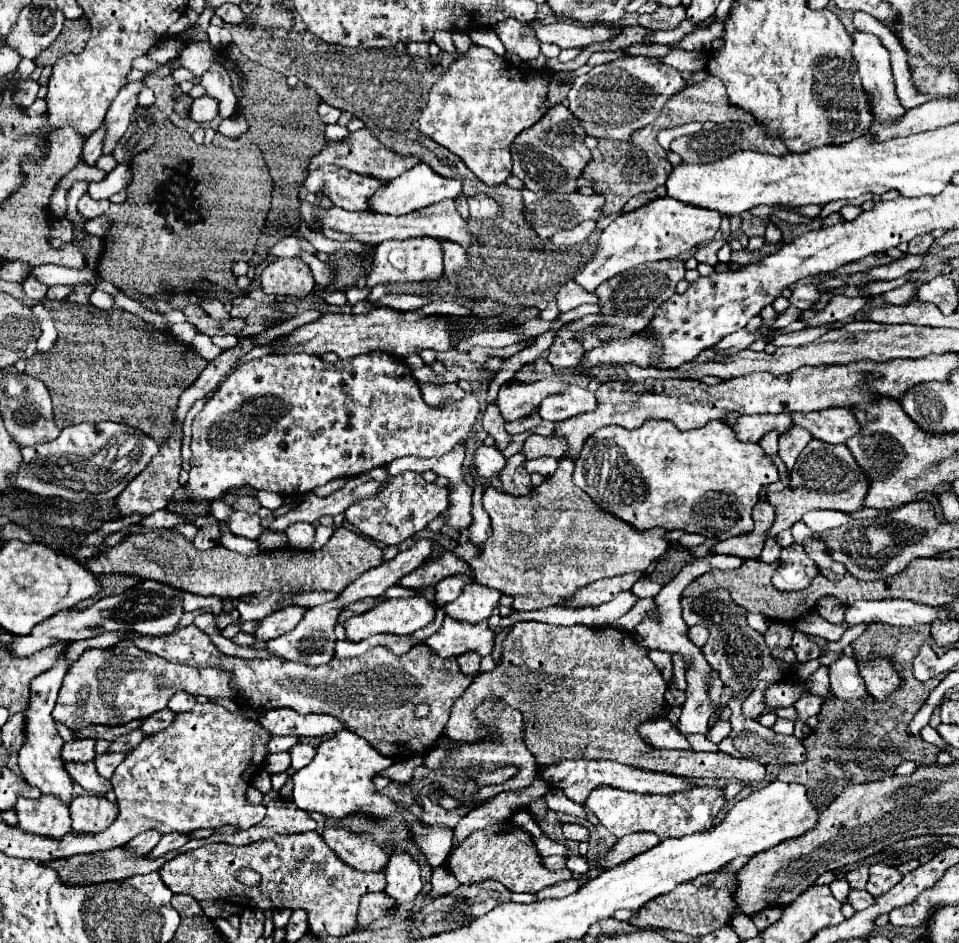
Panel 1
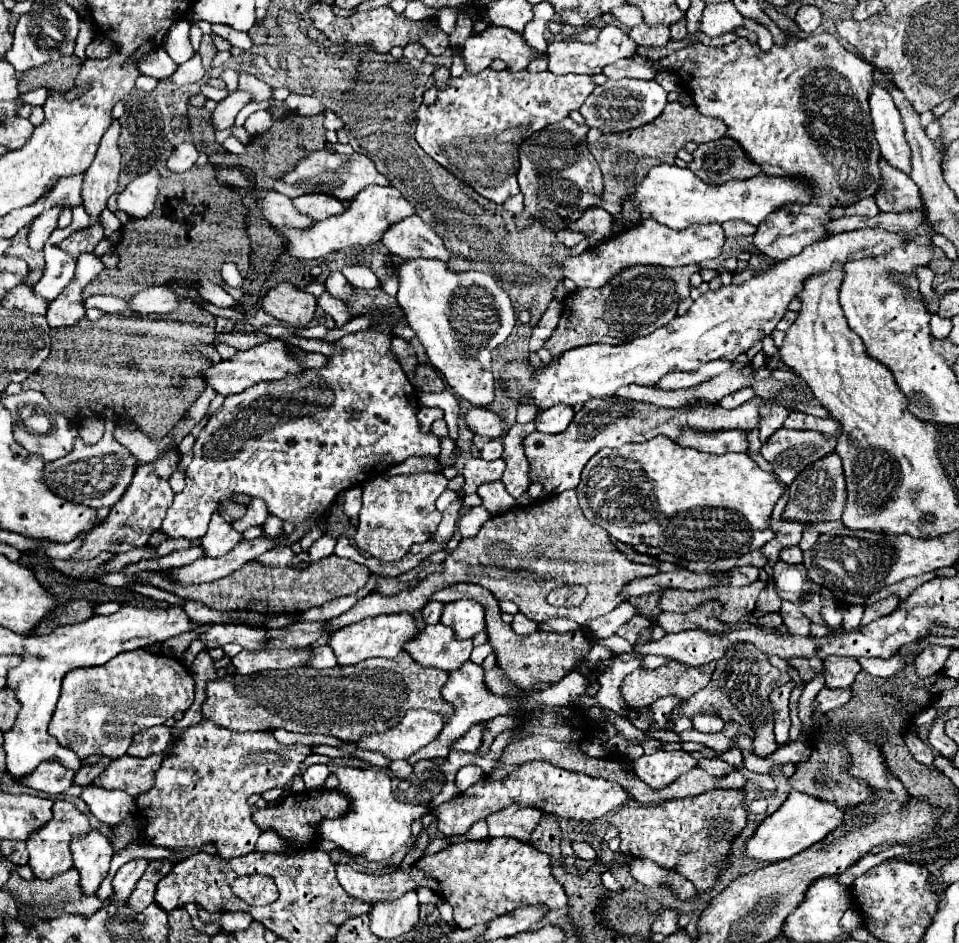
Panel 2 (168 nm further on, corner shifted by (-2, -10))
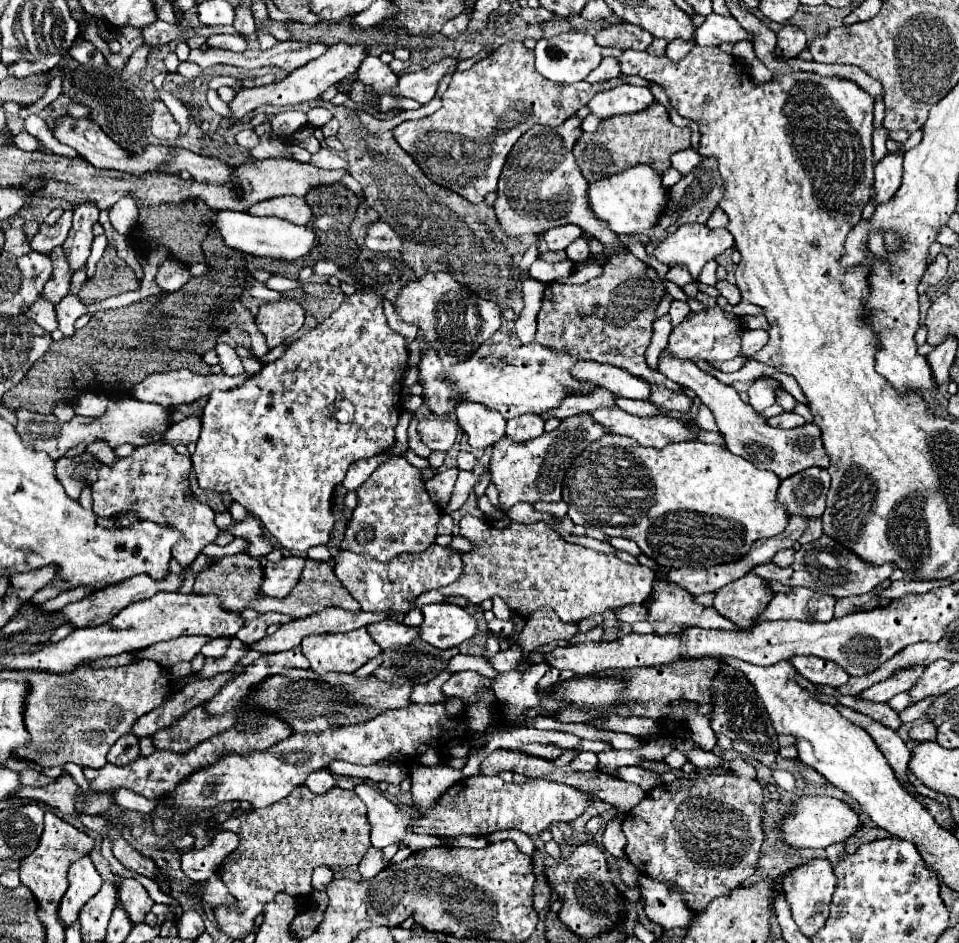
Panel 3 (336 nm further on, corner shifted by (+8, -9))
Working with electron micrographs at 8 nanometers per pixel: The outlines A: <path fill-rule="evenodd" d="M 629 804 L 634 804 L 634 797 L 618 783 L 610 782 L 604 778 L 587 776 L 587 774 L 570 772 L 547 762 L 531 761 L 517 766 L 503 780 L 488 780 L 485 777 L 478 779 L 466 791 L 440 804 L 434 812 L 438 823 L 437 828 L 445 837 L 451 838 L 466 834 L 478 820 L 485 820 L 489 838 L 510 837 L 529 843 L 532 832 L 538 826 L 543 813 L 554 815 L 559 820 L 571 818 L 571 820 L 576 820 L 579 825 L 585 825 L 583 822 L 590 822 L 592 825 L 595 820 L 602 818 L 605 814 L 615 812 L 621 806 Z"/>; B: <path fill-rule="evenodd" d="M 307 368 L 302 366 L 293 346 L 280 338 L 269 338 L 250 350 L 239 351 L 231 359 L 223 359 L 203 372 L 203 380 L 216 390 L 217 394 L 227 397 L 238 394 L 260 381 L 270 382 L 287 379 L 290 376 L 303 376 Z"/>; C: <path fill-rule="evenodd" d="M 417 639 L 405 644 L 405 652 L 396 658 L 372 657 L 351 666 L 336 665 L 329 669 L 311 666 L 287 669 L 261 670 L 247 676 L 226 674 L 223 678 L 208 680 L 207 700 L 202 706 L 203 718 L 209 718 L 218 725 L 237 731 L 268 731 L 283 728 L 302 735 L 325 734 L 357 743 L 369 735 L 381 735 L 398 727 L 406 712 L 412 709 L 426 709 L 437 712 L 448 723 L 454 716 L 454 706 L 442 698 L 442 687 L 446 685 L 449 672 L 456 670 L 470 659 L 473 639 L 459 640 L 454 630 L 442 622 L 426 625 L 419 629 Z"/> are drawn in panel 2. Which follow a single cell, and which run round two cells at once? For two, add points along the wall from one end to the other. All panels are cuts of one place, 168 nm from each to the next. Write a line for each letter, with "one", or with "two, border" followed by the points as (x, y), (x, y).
A: two, border (543, 812), (533, 805), (510, 802), (484, 819)
B: one
C: two, border (405, 652), (422, 665), (436, 667), (439, 670), (448, 672)

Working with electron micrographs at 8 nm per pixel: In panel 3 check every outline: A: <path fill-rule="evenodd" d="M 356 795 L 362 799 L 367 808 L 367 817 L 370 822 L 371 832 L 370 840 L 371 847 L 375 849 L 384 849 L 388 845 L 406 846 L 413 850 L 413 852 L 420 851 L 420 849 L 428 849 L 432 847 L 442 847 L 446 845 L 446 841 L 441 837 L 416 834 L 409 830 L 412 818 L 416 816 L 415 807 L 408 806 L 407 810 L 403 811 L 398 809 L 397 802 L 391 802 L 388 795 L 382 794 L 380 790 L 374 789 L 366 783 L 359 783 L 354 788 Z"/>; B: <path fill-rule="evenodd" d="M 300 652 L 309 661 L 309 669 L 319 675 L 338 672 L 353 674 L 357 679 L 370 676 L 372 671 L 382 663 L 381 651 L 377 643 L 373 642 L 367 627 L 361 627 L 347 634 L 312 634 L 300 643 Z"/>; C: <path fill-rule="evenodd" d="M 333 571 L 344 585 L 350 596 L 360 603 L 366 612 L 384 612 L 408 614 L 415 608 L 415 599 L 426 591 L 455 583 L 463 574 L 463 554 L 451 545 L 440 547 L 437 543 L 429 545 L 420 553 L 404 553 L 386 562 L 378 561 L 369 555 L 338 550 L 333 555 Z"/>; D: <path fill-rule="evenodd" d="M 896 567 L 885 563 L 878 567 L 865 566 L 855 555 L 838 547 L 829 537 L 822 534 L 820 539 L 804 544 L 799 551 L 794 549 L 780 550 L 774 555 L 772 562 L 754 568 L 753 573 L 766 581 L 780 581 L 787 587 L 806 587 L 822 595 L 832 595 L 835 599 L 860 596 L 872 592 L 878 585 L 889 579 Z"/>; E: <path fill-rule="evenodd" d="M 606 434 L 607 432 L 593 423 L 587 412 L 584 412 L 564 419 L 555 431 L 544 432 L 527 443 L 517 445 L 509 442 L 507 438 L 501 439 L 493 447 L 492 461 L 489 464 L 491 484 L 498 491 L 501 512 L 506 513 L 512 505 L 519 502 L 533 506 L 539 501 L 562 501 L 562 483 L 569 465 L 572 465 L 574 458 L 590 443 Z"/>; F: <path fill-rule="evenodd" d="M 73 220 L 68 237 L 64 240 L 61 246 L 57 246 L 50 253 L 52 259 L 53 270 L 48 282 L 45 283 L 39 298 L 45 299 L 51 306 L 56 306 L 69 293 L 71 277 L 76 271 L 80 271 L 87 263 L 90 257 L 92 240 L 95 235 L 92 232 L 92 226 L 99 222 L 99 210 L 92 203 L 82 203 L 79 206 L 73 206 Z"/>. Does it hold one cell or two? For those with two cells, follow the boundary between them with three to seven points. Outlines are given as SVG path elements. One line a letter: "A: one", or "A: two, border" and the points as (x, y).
A: one
B: two, border (380, 654), (378, 653), (373, 656), (352, 673)
C: one
D: two, border (795, 552), (793, 560), (788, 566), (782, 567), (772, 562)
E: one
F: two, border (61, 245), (64, 261), (72, 273)

